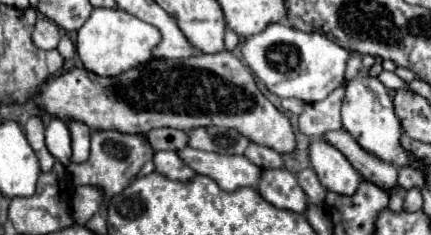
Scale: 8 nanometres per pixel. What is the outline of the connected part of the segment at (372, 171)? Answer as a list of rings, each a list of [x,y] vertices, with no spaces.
[[[344,129],[330,131],[330,133],[324,133],[322,139],[326,143],[334,145],[364,179],[378,185],[380,189],[386,189],[386,193],[390,193],[398,185],[398,167],[384,163],[384,161],[376,159],[374,155],[366,153],[348,131],[344,131]]]

